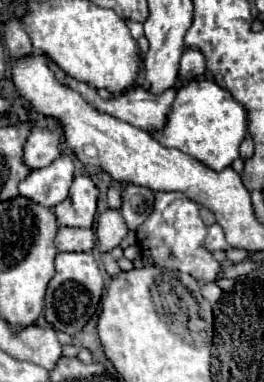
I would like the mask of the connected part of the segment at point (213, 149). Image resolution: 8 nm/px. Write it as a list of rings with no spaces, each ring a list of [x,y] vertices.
[[[192,80],[182,86],[172,104],[166,128],[154,134],[166,148],[178,148],[184,154],[204,162],[208,168],[220,172],[238,158],[238,148],[246,138],[248,110],[212,80]]]

